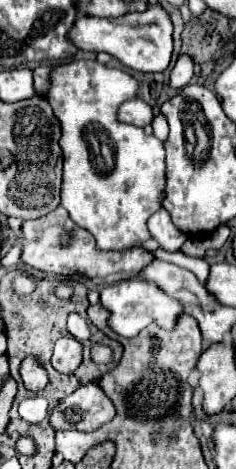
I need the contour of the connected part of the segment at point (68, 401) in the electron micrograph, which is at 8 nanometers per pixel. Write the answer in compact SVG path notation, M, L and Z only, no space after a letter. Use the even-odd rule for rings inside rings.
M96 381L78 387L74 393L64 397L52 411L52 427L74 429L74 431L94 431L108 423L114 415L114 405L100 389Z

